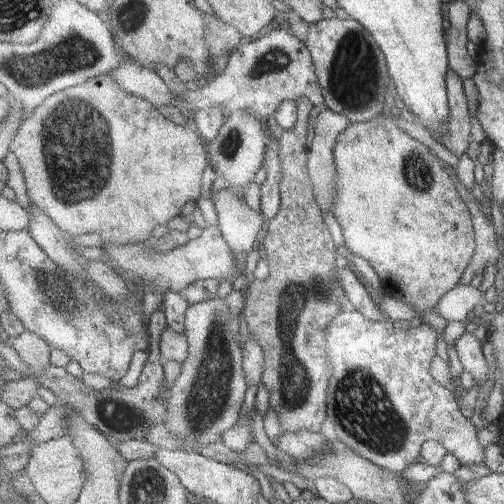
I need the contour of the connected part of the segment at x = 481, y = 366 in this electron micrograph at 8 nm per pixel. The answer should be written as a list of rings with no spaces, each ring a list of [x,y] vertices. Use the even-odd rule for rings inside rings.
[[[470,331],[457,340],[455,348],[459,352],[464,371],[468,372],[479,385],[485,386],[491,370],[483,354],[483,343],[479,342],[475,334]]]

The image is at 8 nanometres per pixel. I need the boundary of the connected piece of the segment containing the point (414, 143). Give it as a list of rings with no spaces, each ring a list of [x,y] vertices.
[[[376,118],[371,121],[353,123],[352,125],[339,134],[339,139],[334,149],[335,161],[337,164],[337,172],[339,172],[339,192],[337,202],[333,204],[333,215],[339,223],[344,235],[345,246],[352,253],[367,260],[379,276],[383,280],[382,286],[385,286],[384,292],[389,294],[413,310],[416,310],[426,324],[432,325],[439,333],[443,332],[448,321],[437,312],[437,304],[443,299],[447,292],[456,288],[467,270],[467,266],[472,263],[473,256],[476,255],[476,232],[473,228],[472,214],[469,212],[468,205],[465,204],[464,198],[461,197],[460,190],[456,186],[456,182],[449,176],[447,164],[436,156],[425,144],[421,144],[419,140],[415,140],[413,136],[409,136],[405,130],[401,130],[393,120],[385,118]]]

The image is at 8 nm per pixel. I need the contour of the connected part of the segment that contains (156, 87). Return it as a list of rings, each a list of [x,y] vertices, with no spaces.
[[[137,63],[121,64],[119,70],[113,72],[115,81],[119,82],[127,92],[133,92],[141,98],[147,98],[149,102],[157,106],[177,107],[175,94],[169,90],[169,86],[156,76],[156,72],[141,68]]]

